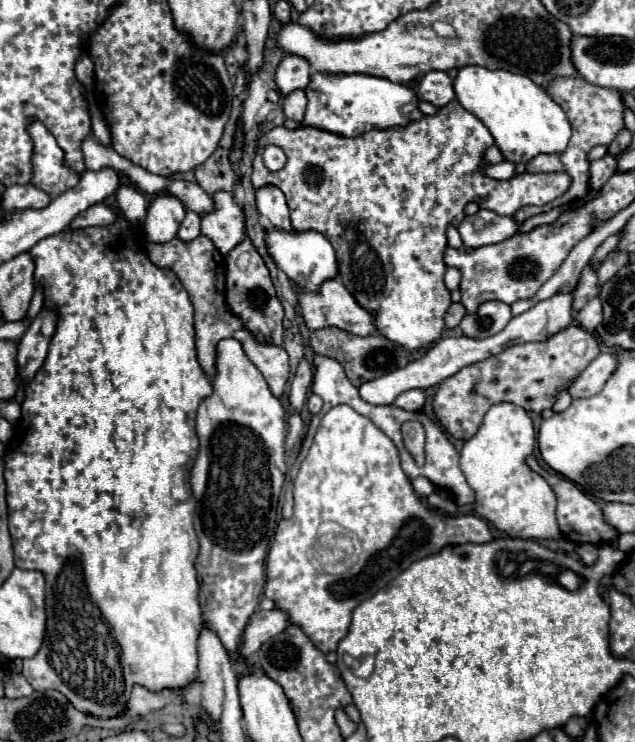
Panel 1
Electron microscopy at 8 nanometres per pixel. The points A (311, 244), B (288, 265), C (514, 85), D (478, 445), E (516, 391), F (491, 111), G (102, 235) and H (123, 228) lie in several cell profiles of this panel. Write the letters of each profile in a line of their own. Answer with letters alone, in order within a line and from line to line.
A B
C F
D
E
G H

